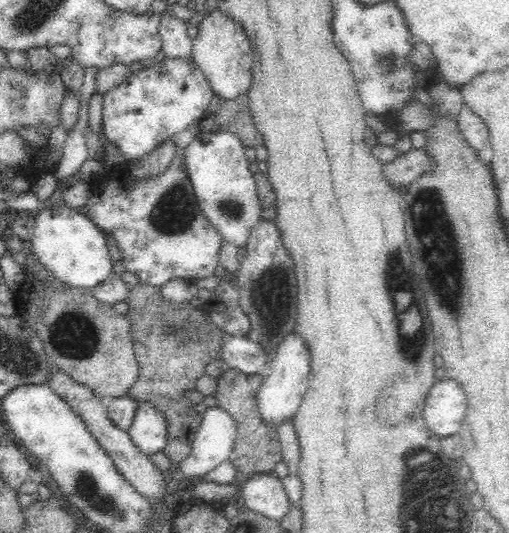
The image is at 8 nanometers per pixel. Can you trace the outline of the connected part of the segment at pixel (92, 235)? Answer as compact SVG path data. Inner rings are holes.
M45 205L34 220L33 235L27 245L38 261L62 283L78 289L92 289L114 274L104 234L90 218L69 207L61 206L51 210Z

